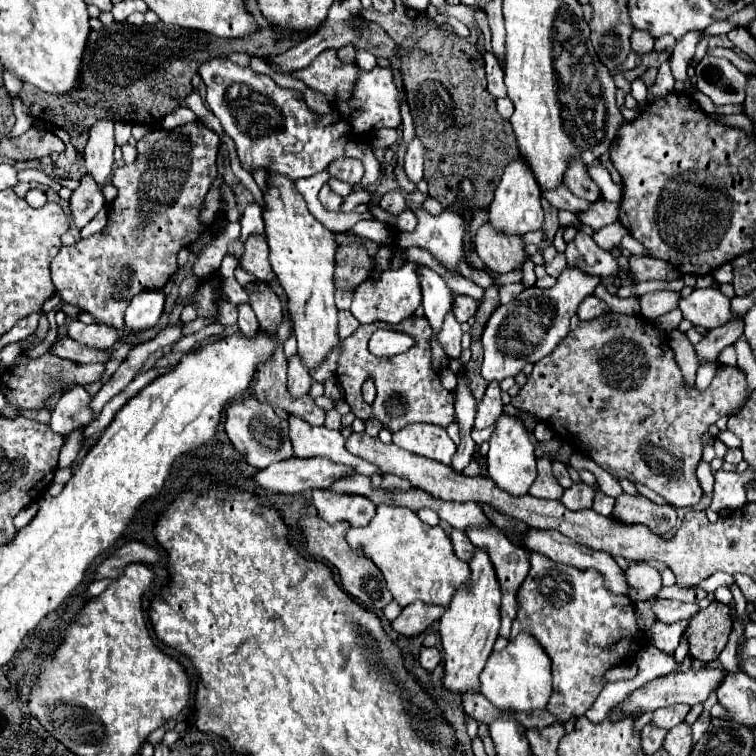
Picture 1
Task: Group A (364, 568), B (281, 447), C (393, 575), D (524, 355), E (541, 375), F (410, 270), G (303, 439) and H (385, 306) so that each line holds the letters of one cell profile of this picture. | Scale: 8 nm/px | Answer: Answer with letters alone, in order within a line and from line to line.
A
B
C
D
E
F H
G

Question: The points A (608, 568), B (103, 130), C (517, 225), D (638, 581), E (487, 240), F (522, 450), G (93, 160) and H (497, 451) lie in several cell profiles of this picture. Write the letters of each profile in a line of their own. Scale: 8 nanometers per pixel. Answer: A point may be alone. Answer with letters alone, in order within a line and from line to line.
A
B G
C
D
E
F H

